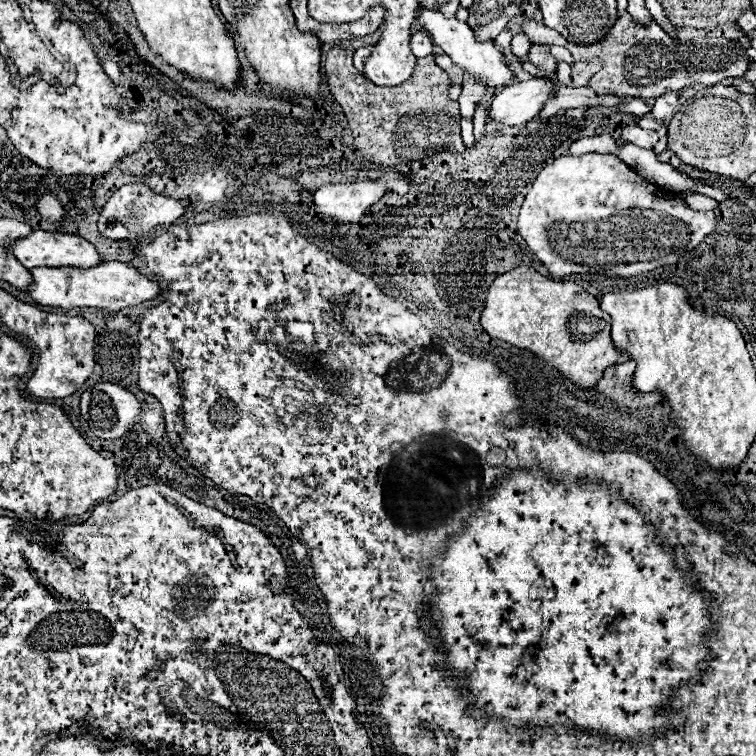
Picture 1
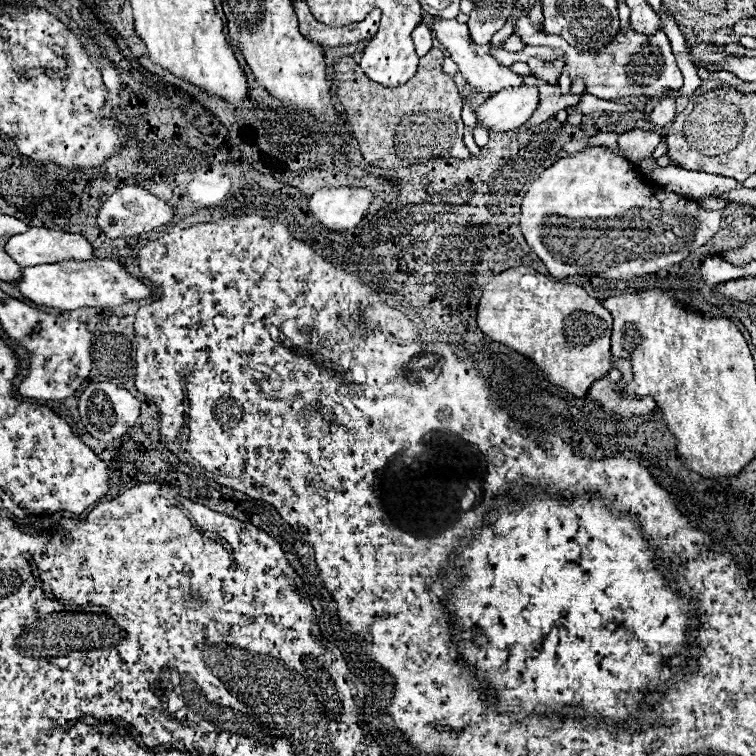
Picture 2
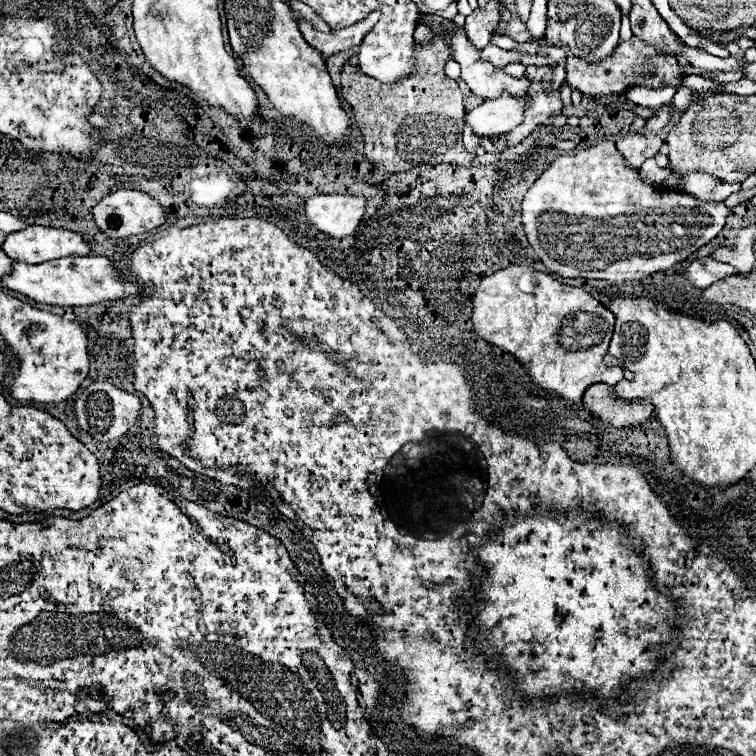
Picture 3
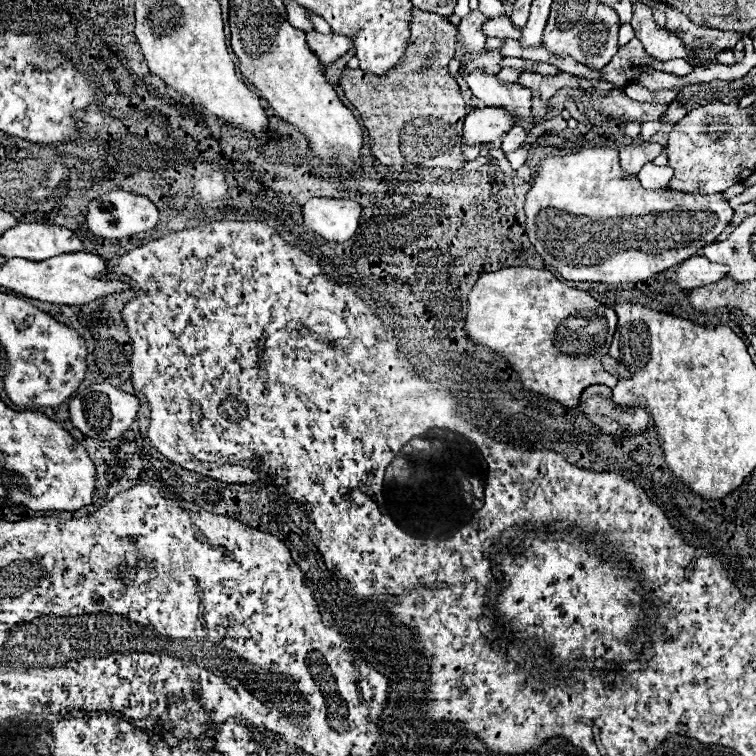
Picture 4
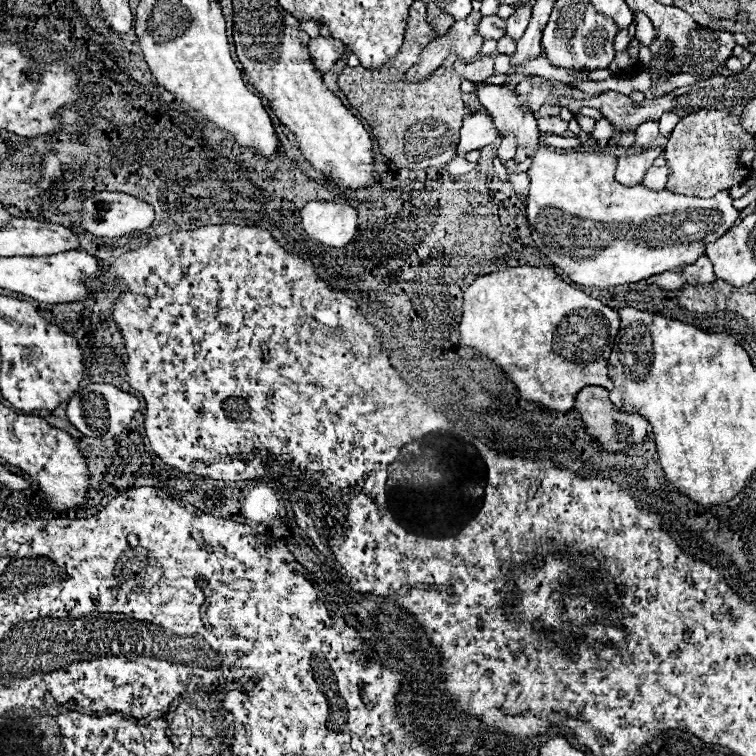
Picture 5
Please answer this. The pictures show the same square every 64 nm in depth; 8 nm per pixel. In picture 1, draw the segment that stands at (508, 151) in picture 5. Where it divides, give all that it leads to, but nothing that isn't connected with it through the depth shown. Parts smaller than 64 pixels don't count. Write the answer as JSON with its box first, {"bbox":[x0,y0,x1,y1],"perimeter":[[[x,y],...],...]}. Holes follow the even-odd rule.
{"bbox":[540,86,622,118],"perimeter":[[[568,86],[568,88],[558,88],[544,104],[544,108],[540,110],[540,118],[548,118],[552,114],[556,114],[558,110],[568,110],[568,108],[580,108],[580,106],[618,106],[622,102],[622,98],[616,98],[616,96],[596,96],[592,90],[588,90],[588,86],[584,88],[574,88],[574,86]]]}

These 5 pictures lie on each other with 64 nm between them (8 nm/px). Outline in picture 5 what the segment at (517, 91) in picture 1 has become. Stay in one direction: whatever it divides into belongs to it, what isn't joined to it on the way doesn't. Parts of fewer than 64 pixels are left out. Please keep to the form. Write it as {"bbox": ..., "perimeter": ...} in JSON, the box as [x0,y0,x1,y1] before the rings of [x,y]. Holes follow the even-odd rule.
{"bbox":[456,114,498,156],"perimeter":[[[484,114],[466,116],[460,128],[460,142],[456,150],[460,156],[464,156],[466,152],[480,150],[492,144],[496,136],[498,136],[498,130],[494,128],[494,122],[490,116],[484,116]]]}

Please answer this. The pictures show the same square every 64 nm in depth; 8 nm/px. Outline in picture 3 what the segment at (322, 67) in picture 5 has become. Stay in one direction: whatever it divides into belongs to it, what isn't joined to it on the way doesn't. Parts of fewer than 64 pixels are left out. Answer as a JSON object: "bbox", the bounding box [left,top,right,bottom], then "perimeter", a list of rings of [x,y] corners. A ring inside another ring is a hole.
{"bbox":[300,10,380,58],"perimeter":[[[376,10],[366,20],[358,22],[354,26],[348,26],[344,30],[332,30],[332,32],[326,32],[326,34],[318,32],[308,20],[302,18],[300,20],[300,32],[304,34],[304,38],[306,38],[306,42],[310,46],[314,46],[324,58],[328,58],[328,56],[334,56],[334,54],[338,54],[342,50],[358,46],[360,40],[364,38],[364,34],[368,34],[374,28],[378,18],[380,18],[380,12]]]}

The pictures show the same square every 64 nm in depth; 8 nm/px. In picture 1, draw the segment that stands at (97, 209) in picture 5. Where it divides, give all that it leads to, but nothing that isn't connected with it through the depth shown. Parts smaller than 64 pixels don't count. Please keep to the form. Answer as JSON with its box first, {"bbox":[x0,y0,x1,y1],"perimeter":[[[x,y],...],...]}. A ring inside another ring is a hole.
{"bbox":[98,184,184,240],"perimeter":[[[126,184],[120,190],[112,194],[112,198],[104,204],[100,218],[98,218],[98,230],[102,236],[110,240],[134,240],[138,236],[148,234],[160,224],[172,224],[184,214],[184,204],[180,204],[174,198],[156,194],[144,184]]]}

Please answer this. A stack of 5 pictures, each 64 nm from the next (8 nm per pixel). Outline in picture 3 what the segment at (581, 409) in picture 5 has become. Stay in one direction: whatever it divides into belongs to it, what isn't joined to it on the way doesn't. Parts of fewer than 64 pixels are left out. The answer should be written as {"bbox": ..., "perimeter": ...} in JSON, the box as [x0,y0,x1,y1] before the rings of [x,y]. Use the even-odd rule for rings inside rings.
{"bbox":[582,384,654,428],"perimeter":[[[592,384],[582,398],[582,404],[602,422],[614,428],[632,428],[652,416],[654,406],[646,400],[616,398],[614,388],[608,384]]]}

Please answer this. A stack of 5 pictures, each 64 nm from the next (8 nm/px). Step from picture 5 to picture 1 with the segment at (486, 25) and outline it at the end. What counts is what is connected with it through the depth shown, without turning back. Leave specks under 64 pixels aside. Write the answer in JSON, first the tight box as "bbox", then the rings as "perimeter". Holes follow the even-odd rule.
{"bbox":[522,14,750,98],"perimeter":[[[630,14],[618,18],[610,34],[592,46],[576,46],[564,40],[562,34],[556,30],[548,30],[544,24],[536,24],[534,20],[524,20],[522,24],[524,34],[530,42],[540,42],[546,46],[564,46],[574,56],[574,62],[590,62],[594,58],[602,60],[600,72],[596,72],[588,86],[598,94],[604,96],[612,92],[620,98],[658,98],[666,90],[682,90],[690,84],[716,84],[726,78],[740,78],[750,58],[738,48],[736,42],[714,38],[714,40],[672,40],[656,22],[650,26],[640,26],[632,22]]]}

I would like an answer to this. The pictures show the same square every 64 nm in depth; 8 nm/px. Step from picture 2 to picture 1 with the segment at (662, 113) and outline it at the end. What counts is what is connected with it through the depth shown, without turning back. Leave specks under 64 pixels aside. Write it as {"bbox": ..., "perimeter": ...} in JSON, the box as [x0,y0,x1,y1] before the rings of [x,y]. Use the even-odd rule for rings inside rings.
{"bbox":[652,92,678,122],"perimeter":[[[666,92],[662,94],[656,102],[654,102],[654,108],[652,108],[652,118],[654,120],[660,120],[660,122],[668,122],[672,116],[674,116],[674,110],[676,110],[676,104],[678,104],[678,92]]]}

